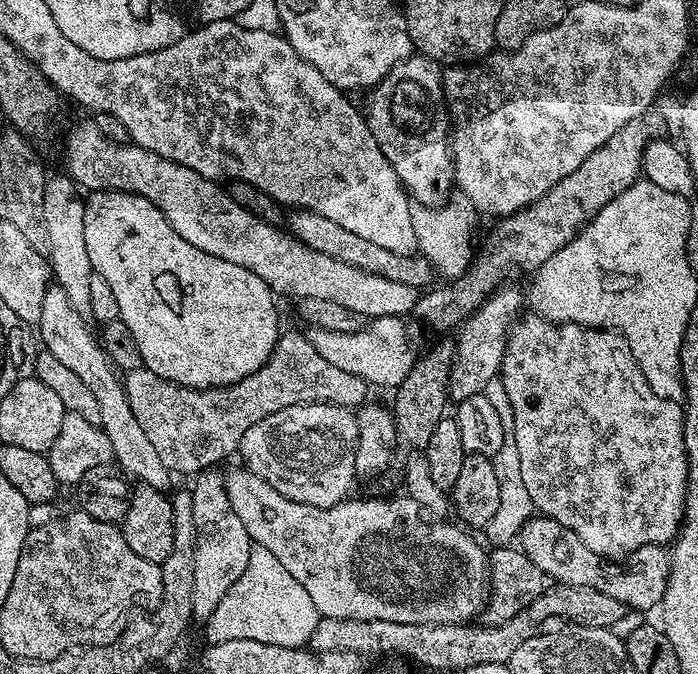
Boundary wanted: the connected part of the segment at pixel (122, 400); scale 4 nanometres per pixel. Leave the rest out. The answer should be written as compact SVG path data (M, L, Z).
M50 286L46 290L46 298L42 300L42 314L38 321L38 336L43 347L58 362L63 362L72 373L82 378L84 385L94 394L98 402L99 425L103 428L106 438L110 438L113 461L121 472L127 474L133 481L154 486L154 490L164 492L174 480L173 473L162 466L162 458L158 458L158 450L146 438L142 426L138 426L138 418L134 418L134 410L130 410L130 402L126 398L123 379L108 361L97 335L88 329L89 321L74 310L66 290L59 286Z

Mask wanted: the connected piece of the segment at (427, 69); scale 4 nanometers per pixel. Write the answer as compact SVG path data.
M413 54L402 61L382 82L378 82L371 89L366 107L368 128L374 134L374 142L386 154L386 162L394 166L394 174L404 183L404 190L417 205L434 208L447 201L454 188L456 171L452 165L452 137L450 135L450 121L448 110L444 107L444 81L441 65L434 60L427 60L425 56Z

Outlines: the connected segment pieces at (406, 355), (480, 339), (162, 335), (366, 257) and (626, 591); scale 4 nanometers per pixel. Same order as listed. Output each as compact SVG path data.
M383 316L377 320L369 319L363 328L356 332L331 332L321 328L308 328L308 340L338 370L346 370L358 378L362 378L369 386L376 384L380 388L395 390L399 388L402 378L410 374L416 365L418 351L412 345L412 336L404 329L405 321L399 316Z
M508 287L497 288L488 297L487 302L472 313L455 333L456 353L452 359L448 379L448 394L453 401L459 402L471 396L481 395L489 382L500 375L500 366L508 345L508 333L512 331L513 324L521 315L520 307L525 307L526 304L526 296L521 289L519 292L516 288Z
M93 192L84 201L84 225L86 226L86 250L90 253L90 266L93 273L106 278L106 286L114 290L114 298L118 301L120 319L130 326L130 334L134 334L134 342L138 342L138 351L142 354L142 362L145 368L149 368L158 378L169 380L175 384L181 384L187 388L225 388L234 382L242 382L250 374L254 374L268 361L274 350L276 340L280 337L282 325L280 316L276 313L277 297L272 288L258 278L246 266L234 266L234 262L226 262L226 258L214 258L206 254L206 250L198 250L198 246L190 246L186 238L178 238L166 222L162 210L154 206L154 202L146 202L146 198L136 196L133 192Z
M289 211L286 216L286 228L297 240L318 250L318 254L330 254L330 258L338 258L338 262L346 262L346 266L358 266L358 270L390 278L390 282L403 282L406 286L414 286L417 290L427 289L433 283L431 280L434 280L434 273L427 257L419 254L410 256L394 254L394 250L377 246L375 242L370 242L359 234L350 234L350 230L342 230L338 222L330 222L330 218L322 218L317 212Z
M543 514L533 515L522 526L518 537L520 551L542 570L549 581L556 584L569 584L579 588L598 590L598 594L606 594L624 604L625 609L652 608L659 605L662 594L668 585L668 566L670 552L667 547L651 544L642 546L636 552L629 552L622 562L616 558L599 556L574 530L562 526Z

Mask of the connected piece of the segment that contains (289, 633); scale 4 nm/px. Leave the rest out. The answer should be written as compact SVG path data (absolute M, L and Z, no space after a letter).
M253 544L250 550L250 562L246 562L246 570L242 570L242 578L226 590L226 598L218 602L218 610L206 621L208 628L208 644L218 642L234 642L234 638L246 638L250 642L266 642L270 646L286 646L287 648L303 648L308 643L310 634L314 634L314 626L318 626L321 614L314 606L314 601L306 590L302 590L302 582L278 562L278 558L266 546Z

